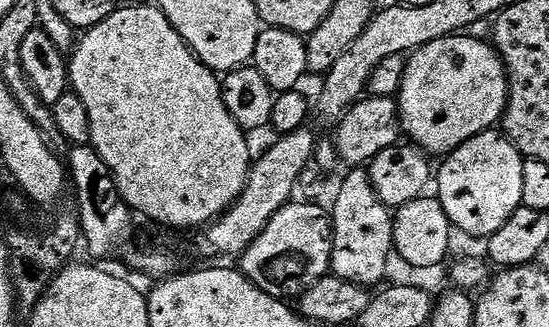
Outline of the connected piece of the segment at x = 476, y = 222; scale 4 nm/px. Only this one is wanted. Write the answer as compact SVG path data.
M500 130L484 131L471 141L459 145L451 154L444 156L441 168L435 171L435 198L443 205L449 222L458 232L465 235L478 235L481 241L488 240L521 208L523 197L523 165L525 159L515 149L515 145Z

